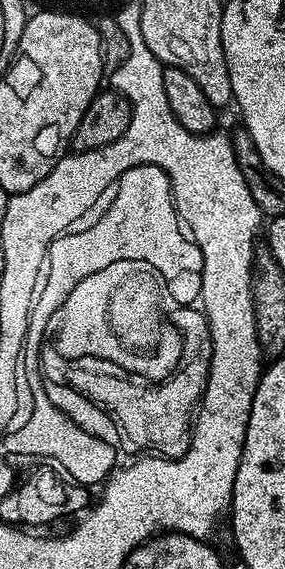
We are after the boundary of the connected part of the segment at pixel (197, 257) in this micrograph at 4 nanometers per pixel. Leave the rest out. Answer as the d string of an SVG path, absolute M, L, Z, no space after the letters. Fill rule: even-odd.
M130 173L122 177L117 182L111 205L98 223L82 231L70 230L49 246L47 285L41 294L44 299L69 295L83 281L81 275L89 275L89 271L97 273L97 267L105 268L109 259L123 260L128 255L133 255L133 259L153 259L162 273L193 271L193 267L203 269L203 253L189 238L177 215L171 181L160 173L145 174L149 173Z

